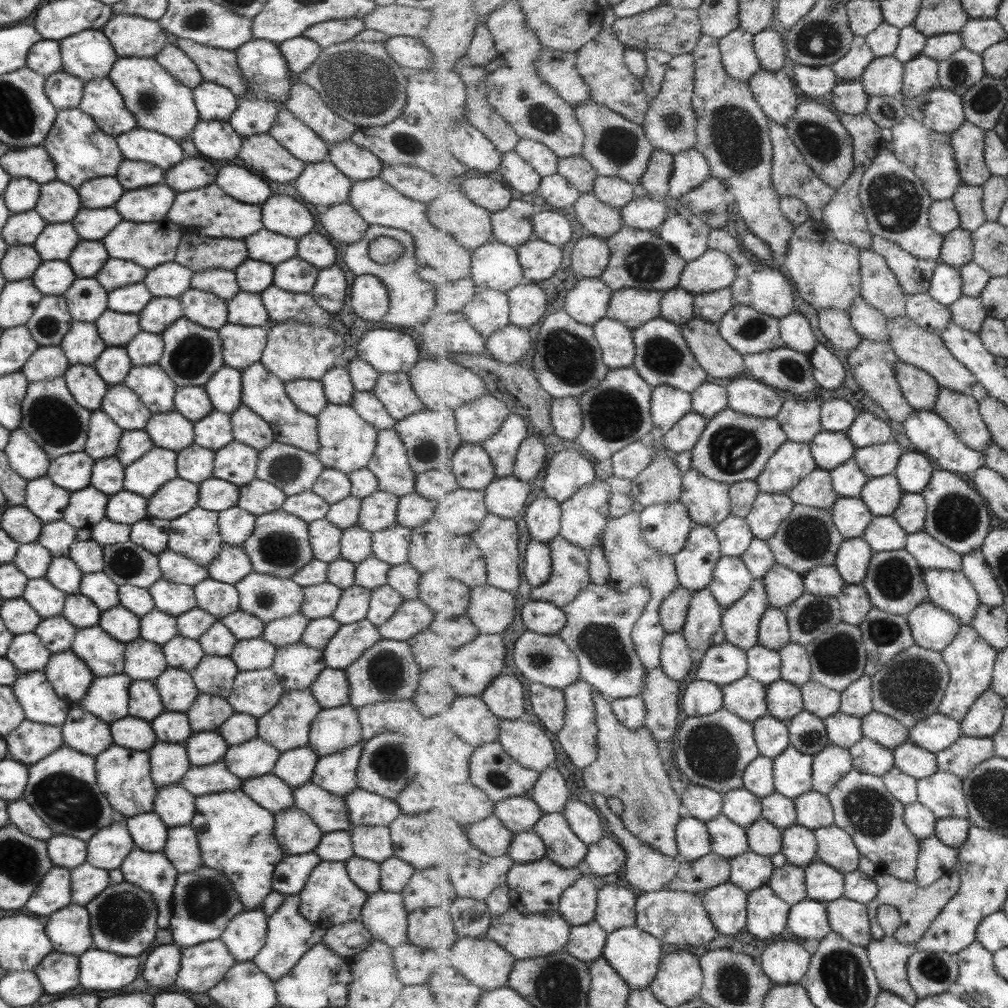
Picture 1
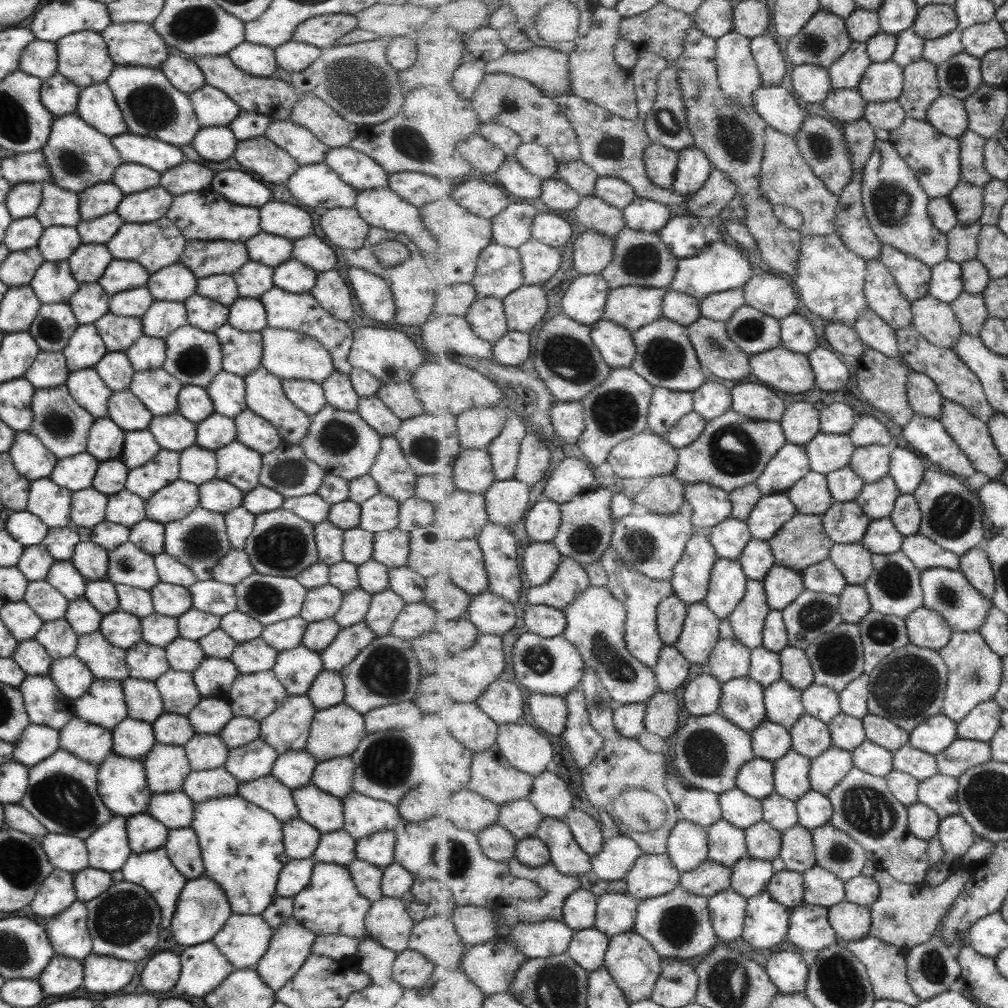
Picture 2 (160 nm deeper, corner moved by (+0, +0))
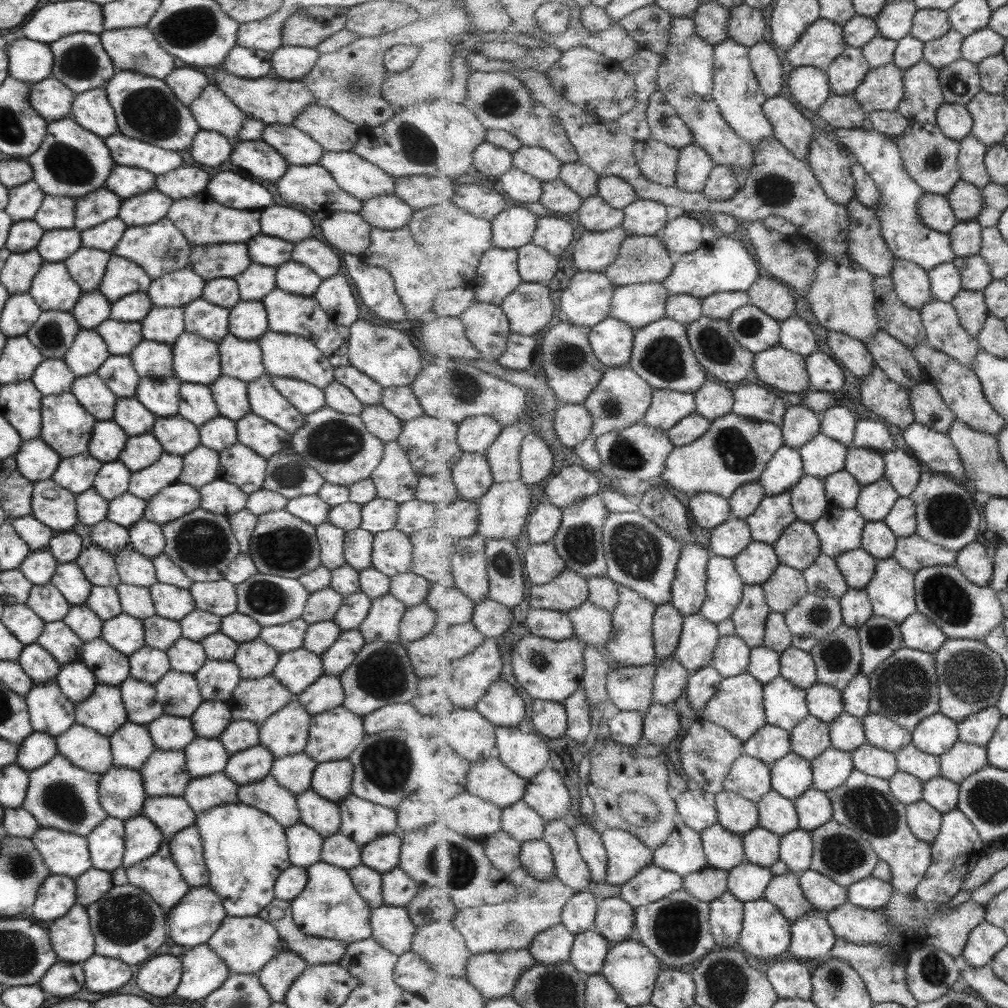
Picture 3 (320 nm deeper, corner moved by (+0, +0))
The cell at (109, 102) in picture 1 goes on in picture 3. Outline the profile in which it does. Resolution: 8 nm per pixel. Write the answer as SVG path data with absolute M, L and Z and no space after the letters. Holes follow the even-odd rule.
M103 87L75 95L68 117L99 138L118 132L113 109L107 102Z

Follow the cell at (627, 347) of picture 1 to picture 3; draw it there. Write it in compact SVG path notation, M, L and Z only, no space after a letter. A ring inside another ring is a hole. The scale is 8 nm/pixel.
M613 316L592 327L590 343L597 358L609 367L629 366L635 330Z

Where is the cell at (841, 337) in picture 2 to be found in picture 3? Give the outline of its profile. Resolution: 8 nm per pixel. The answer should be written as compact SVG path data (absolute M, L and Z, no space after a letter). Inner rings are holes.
M835 330L828 331L827 335L827 344L831 348L831 354L851 374L859 376L862 380L873 372L874 356L865 342L858 338L853 338L845 332Z

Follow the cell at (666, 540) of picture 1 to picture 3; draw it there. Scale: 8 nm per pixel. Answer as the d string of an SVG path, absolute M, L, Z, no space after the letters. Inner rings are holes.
M610 512L604 526L604 553L608 561L608 578L640 592L641 596L647 596L657 606L670 602L672 598L672 586L677 579L677 566L684 546L685 542L673 538L656 522L639 512Z

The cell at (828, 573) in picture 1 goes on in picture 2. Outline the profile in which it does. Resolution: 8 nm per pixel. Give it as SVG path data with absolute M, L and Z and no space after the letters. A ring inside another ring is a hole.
M830 558L805 569L803 576L804 586L810 591L840 596L848 586L844 574Z

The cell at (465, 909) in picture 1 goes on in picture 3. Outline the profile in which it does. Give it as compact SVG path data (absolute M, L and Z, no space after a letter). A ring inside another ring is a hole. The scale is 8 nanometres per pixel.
M523 867L507 875L507 879L516 884L518 893L501 904L485 904L468 907L456 913L452 924L465 938L468 950L473 954L495 951L529 949L533 938L547 928L562 924L565 905L577 892L554 876L553 880L539 880L531 876Z

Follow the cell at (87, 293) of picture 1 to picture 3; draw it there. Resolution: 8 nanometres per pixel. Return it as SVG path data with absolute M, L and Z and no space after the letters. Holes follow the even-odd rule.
M98 291L83 292L71 310L83 330L94 330L110 315L110 302Z

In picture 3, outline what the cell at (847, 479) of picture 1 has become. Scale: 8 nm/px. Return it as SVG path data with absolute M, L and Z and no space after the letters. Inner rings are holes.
M846 469L825 478L826 497L831 506L856 509L863 485Z

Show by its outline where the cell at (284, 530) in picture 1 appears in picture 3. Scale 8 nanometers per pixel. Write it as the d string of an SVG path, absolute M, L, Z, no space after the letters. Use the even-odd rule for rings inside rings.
M285 510L257 516L249 542L248 555L257 573L297 579L320 566L320 548L314 526L289 515Z

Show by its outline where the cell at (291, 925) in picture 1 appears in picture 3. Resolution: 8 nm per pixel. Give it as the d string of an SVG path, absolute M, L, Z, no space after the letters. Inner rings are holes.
M287 948L269 960L257 974L259 983L268 994L269 1000L272 1003L283 1003L287 989L295 978L305 971L307 965Z

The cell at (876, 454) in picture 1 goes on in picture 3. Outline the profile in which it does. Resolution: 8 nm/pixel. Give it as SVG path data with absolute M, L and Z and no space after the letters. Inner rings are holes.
M854 446L849 450L845 469L852 473L863 486L884 479L886 468L883 452Z

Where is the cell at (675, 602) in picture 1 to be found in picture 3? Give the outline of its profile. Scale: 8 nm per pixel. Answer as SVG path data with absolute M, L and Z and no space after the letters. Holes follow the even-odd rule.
M667 602L657 606L653 629L656 648L654 665L676 654L684 630L684 620L685 617L673 603Z

